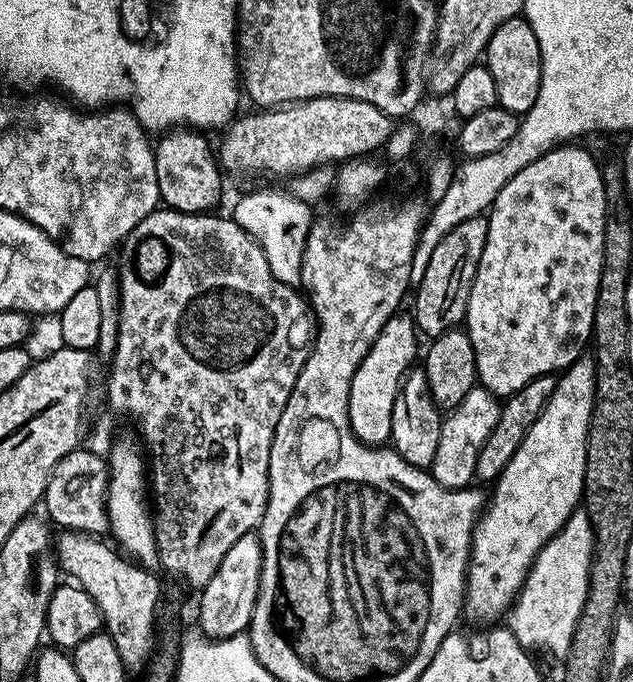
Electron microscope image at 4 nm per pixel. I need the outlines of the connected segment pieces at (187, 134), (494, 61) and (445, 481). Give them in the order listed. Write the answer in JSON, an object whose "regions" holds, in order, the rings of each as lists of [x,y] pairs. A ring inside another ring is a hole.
{"regions":[[[[181,126],[163,133],[155,141],[154,170],[158,174],[160,199],[175,212],[208,214],[220,200],[222,169],[213,149],[212,152],[208,149],[208,140],[204,136],[207,135],[203,131]]],[[[523,15],[502,22],[494,30],[486,49],[486,63],[490,74],[494,74],[494,86],[498,86],[497,105],[517,114],[527,114],[542,90],[542,65],[538,38]]],[[[477,386],[443,417],[438,434],[438,450],[434,453],[434,462],[430,469],[438,483],[447,488],[466,488],[473,483],[478,450],[482,450],[482,442],[490,438],[490,430],[494,430],[494,422],[498,422],[500,405],[501,401],[493,392]]]]}

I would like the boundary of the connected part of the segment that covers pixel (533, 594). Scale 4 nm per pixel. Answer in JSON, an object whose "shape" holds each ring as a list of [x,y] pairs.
{"shape":[[[577,510],[534,558],[528,577],[506,613],[506,626],[523,648],[567,657],[588,593],[594,534],[588,513]]]}

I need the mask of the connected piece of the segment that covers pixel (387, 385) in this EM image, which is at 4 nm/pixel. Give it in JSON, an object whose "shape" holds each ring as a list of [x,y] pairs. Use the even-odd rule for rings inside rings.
{"shape":[[[397,314],[391,316],[382,326],[378,338],[370,346],[366,358],[354,370],[354,378],[350,382],[350,398],[348,399],[348,417],[352,433],[363,444],[384,446],[392,439],[392,415],[394,402],[398,398],[400,381],[408,375],[410,369],[417,363],[416,336],[418,329],[411,315]]]}

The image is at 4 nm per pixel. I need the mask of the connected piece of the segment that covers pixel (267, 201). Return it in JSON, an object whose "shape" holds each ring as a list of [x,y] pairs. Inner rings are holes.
{"shape":[[[254,190],[244,195],[230,214],[236,224],[259,242],[260,248],[266,254],[271,273],[283,284],[292,287],[300,284],[305,244],[314,219],[310,208],[307,201],[298,199],[286,190]]]}

